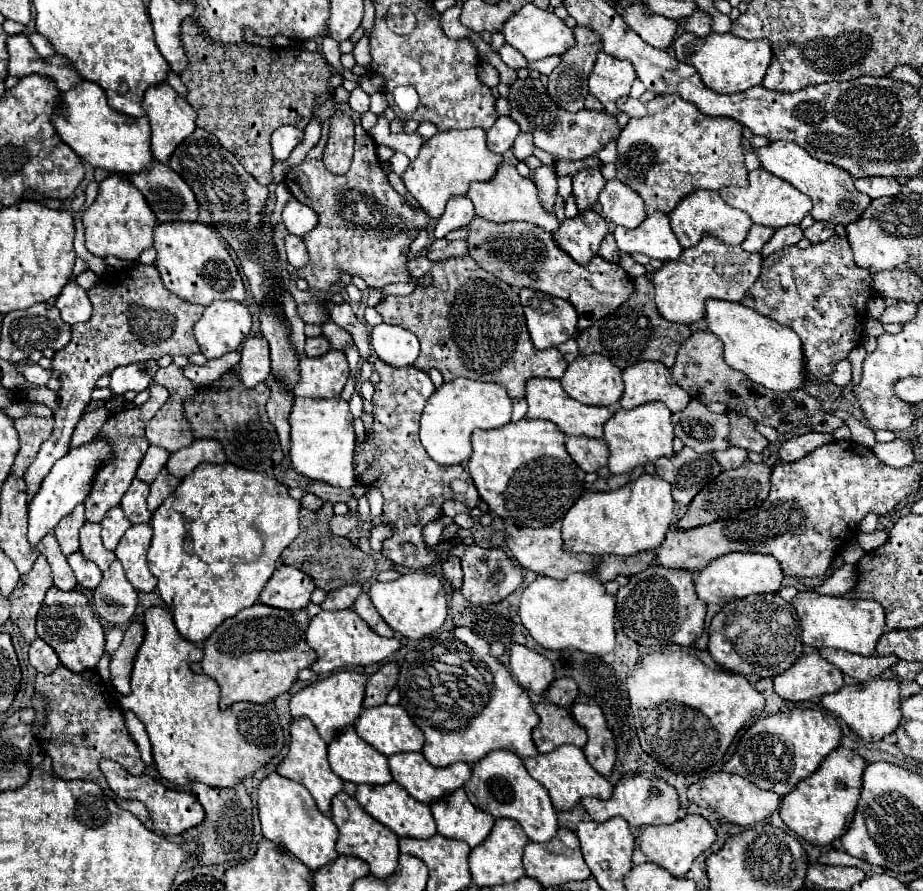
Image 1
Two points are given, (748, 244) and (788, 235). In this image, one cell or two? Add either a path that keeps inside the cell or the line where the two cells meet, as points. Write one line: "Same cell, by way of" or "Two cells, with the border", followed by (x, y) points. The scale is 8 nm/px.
Two cells, with the border (761, 252), (764, 244), (774, 235), (775, 229)

